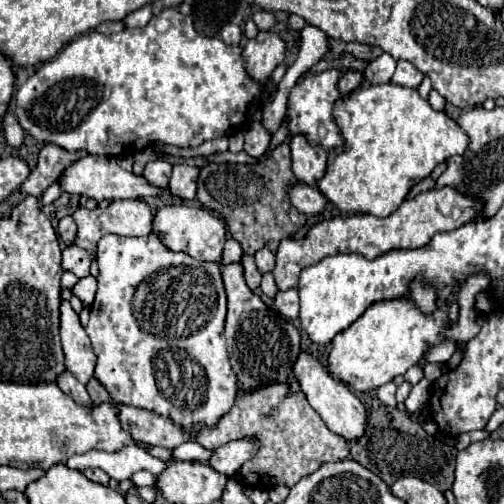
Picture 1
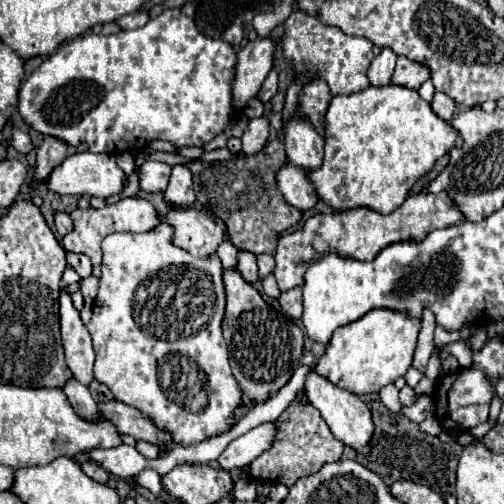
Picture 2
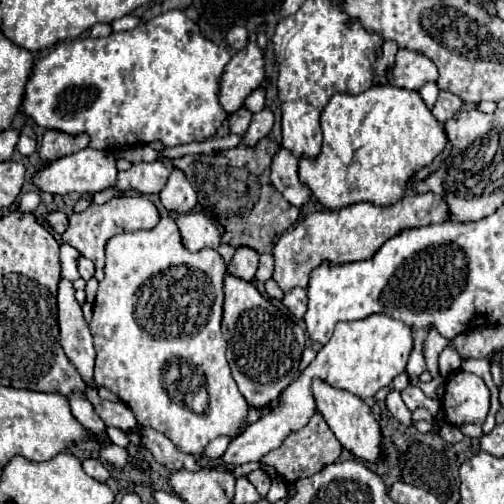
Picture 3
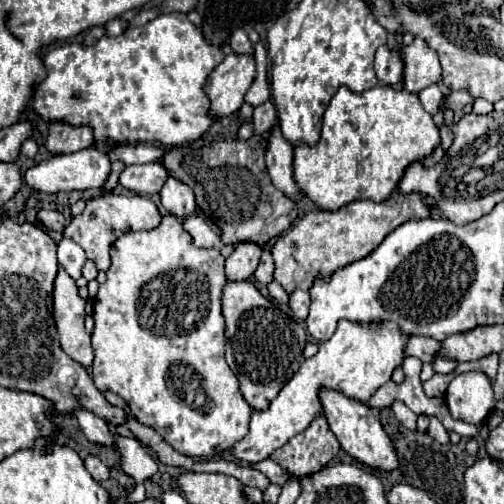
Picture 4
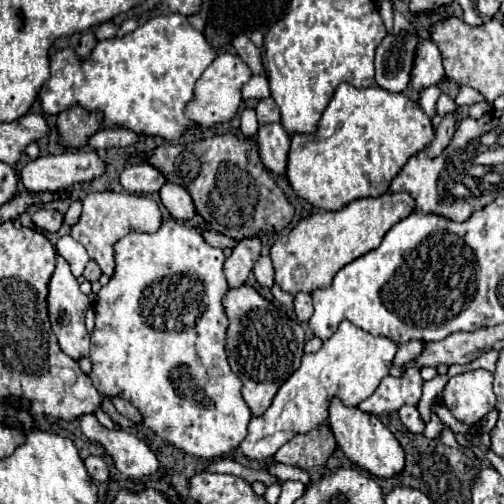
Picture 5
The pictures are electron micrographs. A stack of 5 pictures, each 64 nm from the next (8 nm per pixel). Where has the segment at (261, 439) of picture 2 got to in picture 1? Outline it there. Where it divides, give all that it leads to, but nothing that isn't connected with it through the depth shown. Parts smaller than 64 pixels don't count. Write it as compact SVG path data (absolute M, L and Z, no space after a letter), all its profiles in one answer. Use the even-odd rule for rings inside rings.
M256 436L232 440L214 452L214 456L210 458L210 466L224 476L234 476L240 470L240 466L258 452L258 448L260 442L256 440Z

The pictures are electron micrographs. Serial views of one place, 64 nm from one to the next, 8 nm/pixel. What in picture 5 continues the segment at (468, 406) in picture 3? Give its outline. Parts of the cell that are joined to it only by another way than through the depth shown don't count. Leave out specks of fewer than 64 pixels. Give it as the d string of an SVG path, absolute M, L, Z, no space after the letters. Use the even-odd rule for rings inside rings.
M482 368L456 374L442 390L442 404L458 422L472 426L494 410L496 396L492 392L492 380L492 372Z

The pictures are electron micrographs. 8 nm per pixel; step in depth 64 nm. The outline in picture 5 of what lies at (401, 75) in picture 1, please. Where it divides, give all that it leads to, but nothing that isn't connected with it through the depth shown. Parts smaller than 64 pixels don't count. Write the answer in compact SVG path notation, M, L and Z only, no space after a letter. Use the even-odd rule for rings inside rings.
M422 40L416 50L410 88L414 92L420 92L428 86L438 84L442 76L444 76L444 66L442 66L442 54L438 46L432 40Z

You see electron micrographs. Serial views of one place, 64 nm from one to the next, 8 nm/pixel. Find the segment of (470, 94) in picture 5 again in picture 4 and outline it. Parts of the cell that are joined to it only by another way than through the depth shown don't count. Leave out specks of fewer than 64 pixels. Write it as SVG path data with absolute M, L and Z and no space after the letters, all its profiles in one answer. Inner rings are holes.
M464 90L452 92L452 94L448 96L448 106L450 106L454 112L460 112L466 104L472 104L472 102L474 102L474 98L468 96L468 92L464 92Z

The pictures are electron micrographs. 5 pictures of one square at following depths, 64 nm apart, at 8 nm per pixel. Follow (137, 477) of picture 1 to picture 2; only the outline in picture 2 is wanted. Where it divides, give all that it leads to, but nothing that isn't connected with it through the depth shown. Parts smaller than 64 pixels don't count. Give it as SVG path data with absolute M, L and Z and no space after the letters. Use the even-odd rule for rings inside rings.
M142 470L138 474L138 484L144 486L144 488L148 488L152 494L160 494L160 490L162 490L160 476L154 470Z

